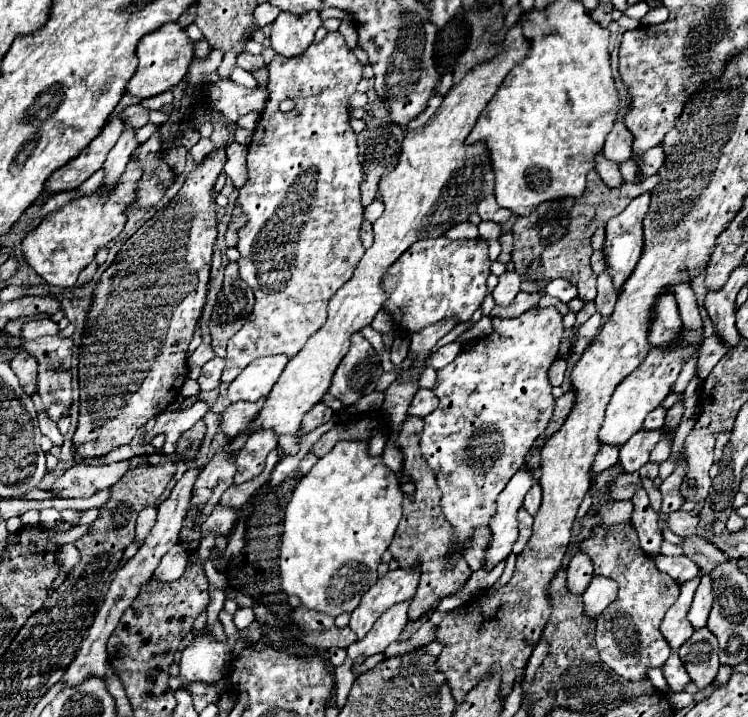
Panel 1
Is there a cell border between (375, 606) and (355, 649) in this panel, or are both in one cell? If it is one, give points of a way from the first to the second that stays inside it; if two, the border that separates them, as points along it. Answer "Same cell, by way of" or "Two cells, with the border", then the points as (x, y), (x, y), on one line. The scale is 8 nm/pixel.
Two cells, with the border (357, 640), (362, 640), (366, 637), (374, 623), (382, 616), (382, 613), (385, 613), (388, 609), (402, 601), (411, 599)

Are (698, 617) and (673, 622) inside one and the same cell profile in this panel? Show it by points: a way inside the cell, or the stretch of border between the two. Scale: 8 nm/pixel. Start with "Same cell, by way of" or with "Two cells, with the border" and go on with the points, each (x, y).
Two cells, with the border (695, 630), (690, 621), (688, 621), (687, 614), (692, 606), (697, 586), (701, 583), (701, 578), (705, 574)

